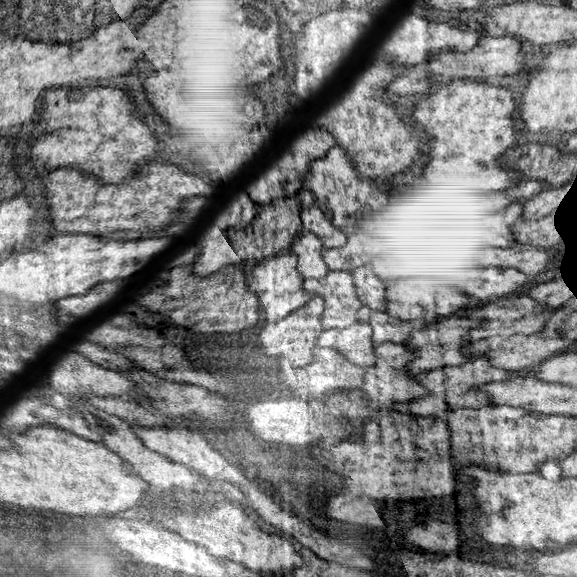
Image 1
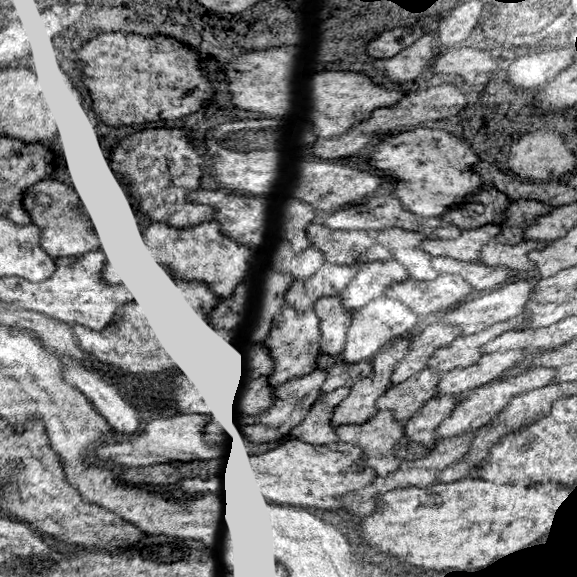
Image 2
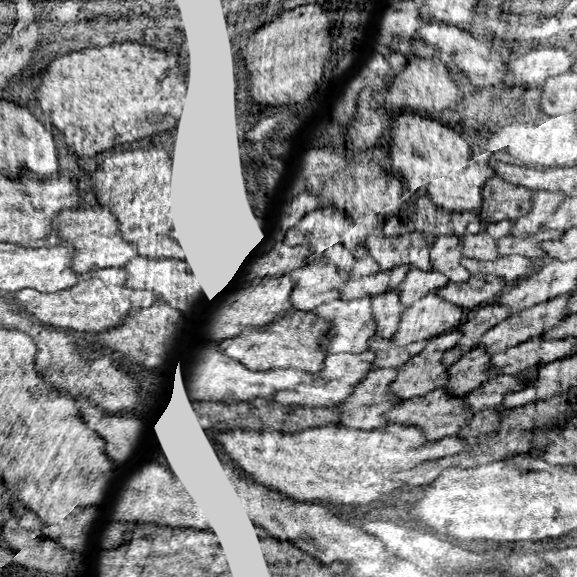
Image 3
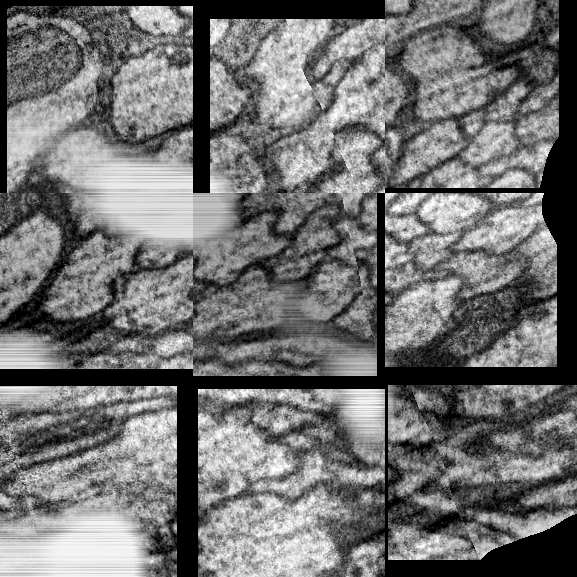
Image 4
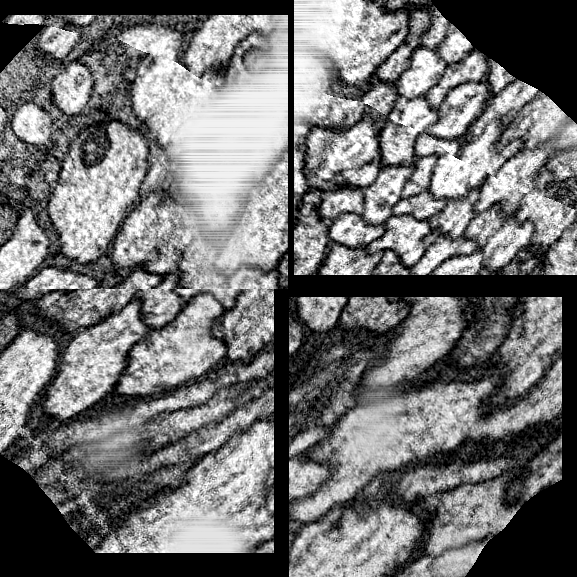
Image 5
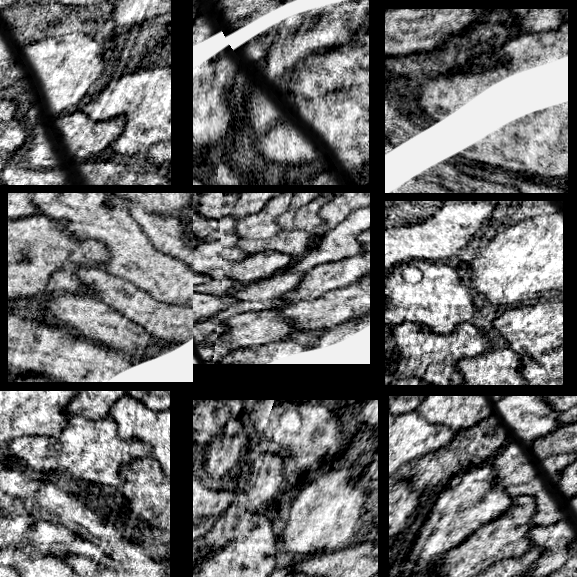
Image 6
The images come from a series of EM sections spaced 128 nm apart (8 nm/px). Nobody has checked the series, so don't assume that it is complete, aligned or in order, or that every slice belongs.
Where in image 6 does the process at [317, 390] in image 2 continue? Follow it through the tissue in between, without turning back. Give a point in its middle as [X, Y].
[557, 539]

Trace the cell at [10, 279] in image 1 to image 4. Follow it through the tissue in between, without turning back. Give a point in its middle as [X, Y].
[83, 288]

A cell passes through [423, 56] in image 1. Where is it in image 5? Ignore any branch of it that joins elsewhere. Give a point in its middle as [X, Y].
[213, 44]

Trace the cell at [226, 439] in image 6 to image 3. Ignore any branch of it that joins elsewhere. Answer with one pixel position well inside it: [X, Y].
[402, 22]

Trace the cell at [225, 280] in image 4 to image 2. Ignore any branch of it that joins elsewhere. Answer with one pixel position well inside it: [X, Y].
[201, 251]

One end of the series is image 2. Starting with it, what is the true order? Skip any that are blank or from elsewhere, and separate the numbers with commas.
2, 3, 6, 1, 5, 4

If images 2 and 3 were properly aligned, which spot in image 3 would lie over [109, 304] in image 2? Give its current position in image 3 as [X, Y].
[108, 316]

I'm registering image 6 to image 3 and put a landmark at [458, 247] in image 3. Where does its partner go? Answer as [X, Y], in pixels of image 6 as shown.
[207, 255]

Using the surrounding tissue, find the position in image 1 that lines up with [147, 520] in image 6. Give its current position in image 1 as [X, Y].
[139, 329]

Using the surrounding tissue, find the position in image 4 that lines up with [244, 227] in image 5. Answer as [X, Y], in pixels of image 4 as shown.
[263, 199]

